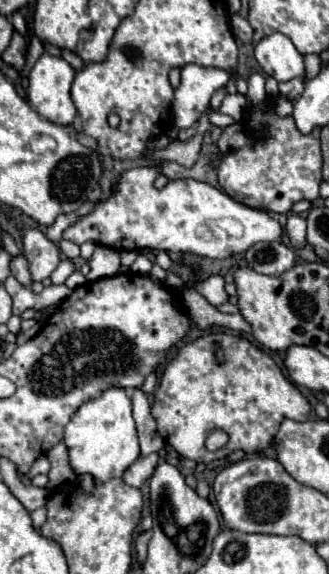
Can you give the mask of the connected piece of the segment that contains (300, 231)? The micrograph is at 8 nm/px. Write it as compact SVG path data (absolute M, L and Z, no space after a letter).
M288 214L286 234L288 234L292 246L304 248L306 246L306 220L298 214Z

